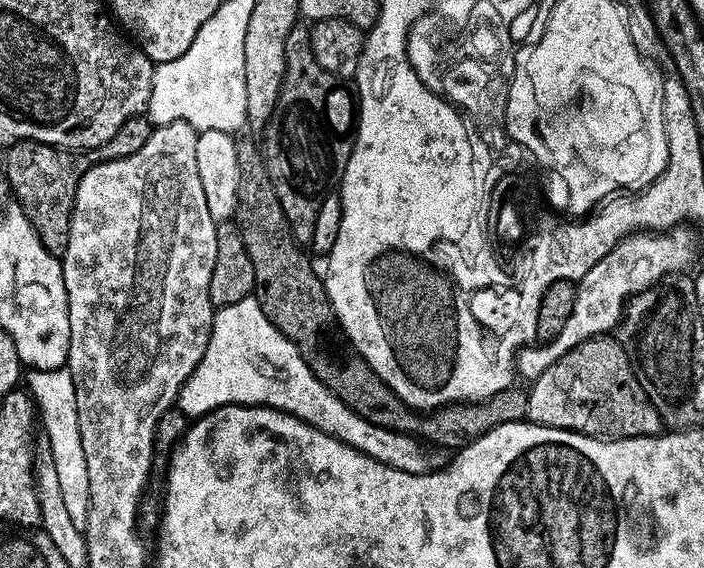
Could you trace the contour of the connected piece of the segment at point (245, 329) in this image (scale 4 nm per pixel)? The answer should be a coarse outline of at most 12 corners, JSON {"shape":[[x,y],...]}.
{"shape":[[255,295],[215,309],[175,407],[288,412],[403,472],[417,437],[366,422],[314,378]]}

